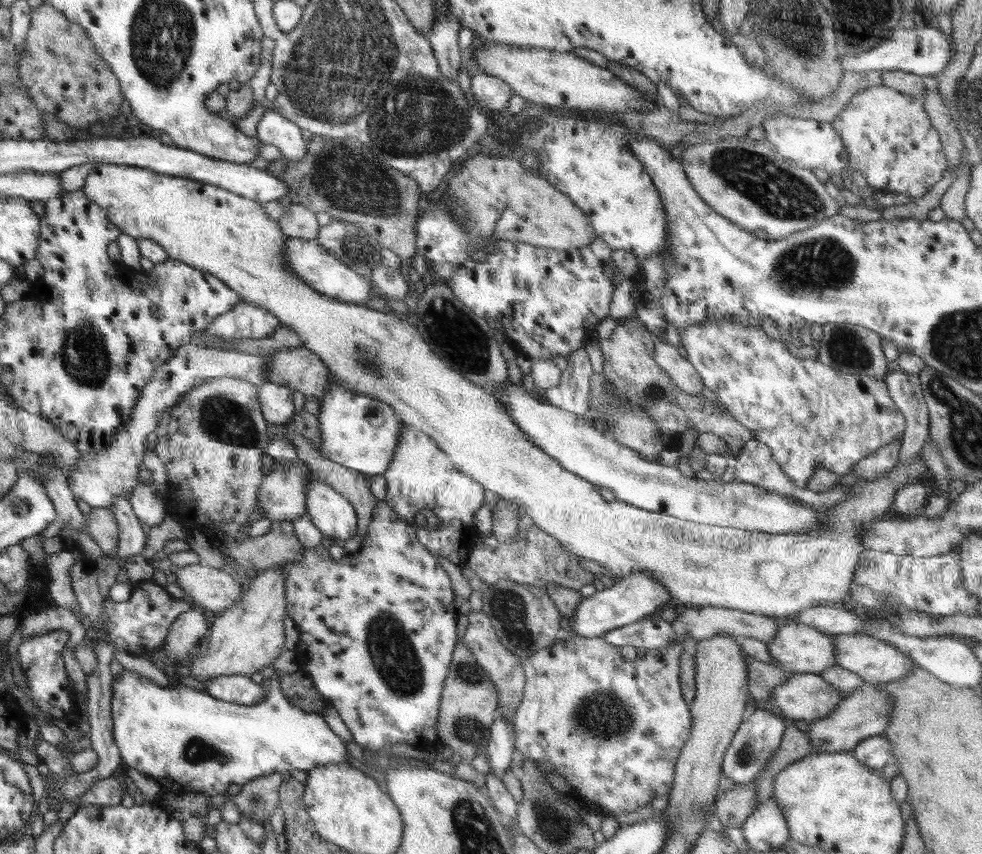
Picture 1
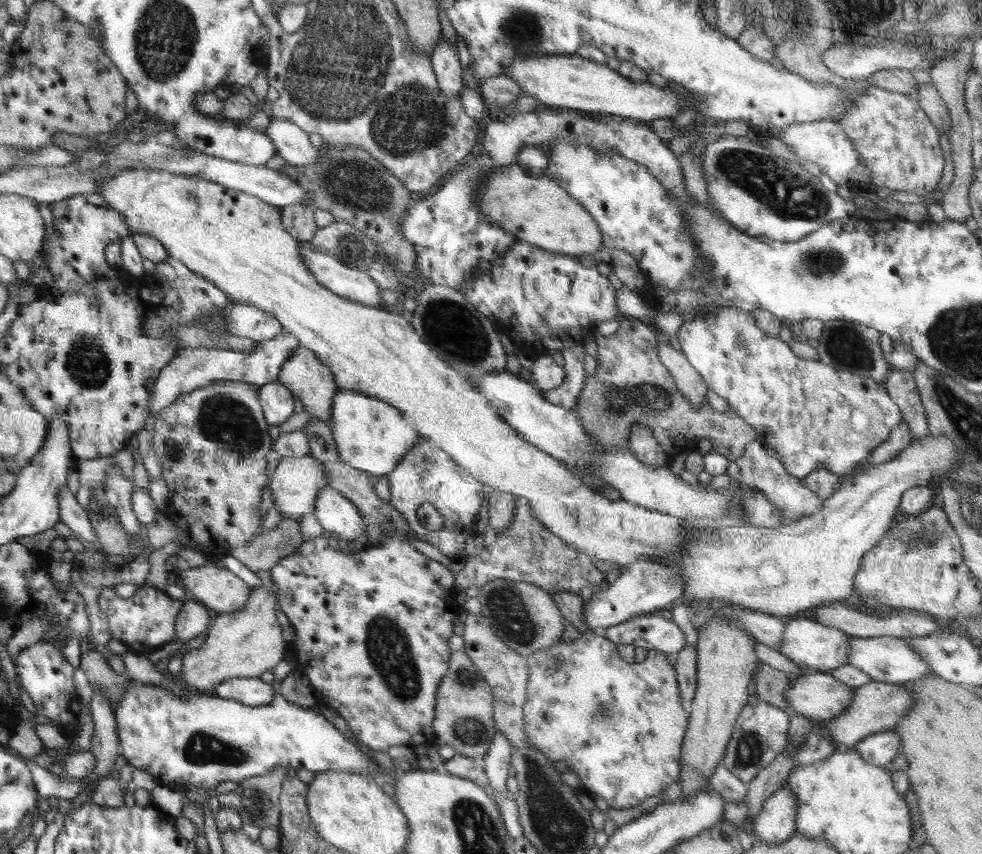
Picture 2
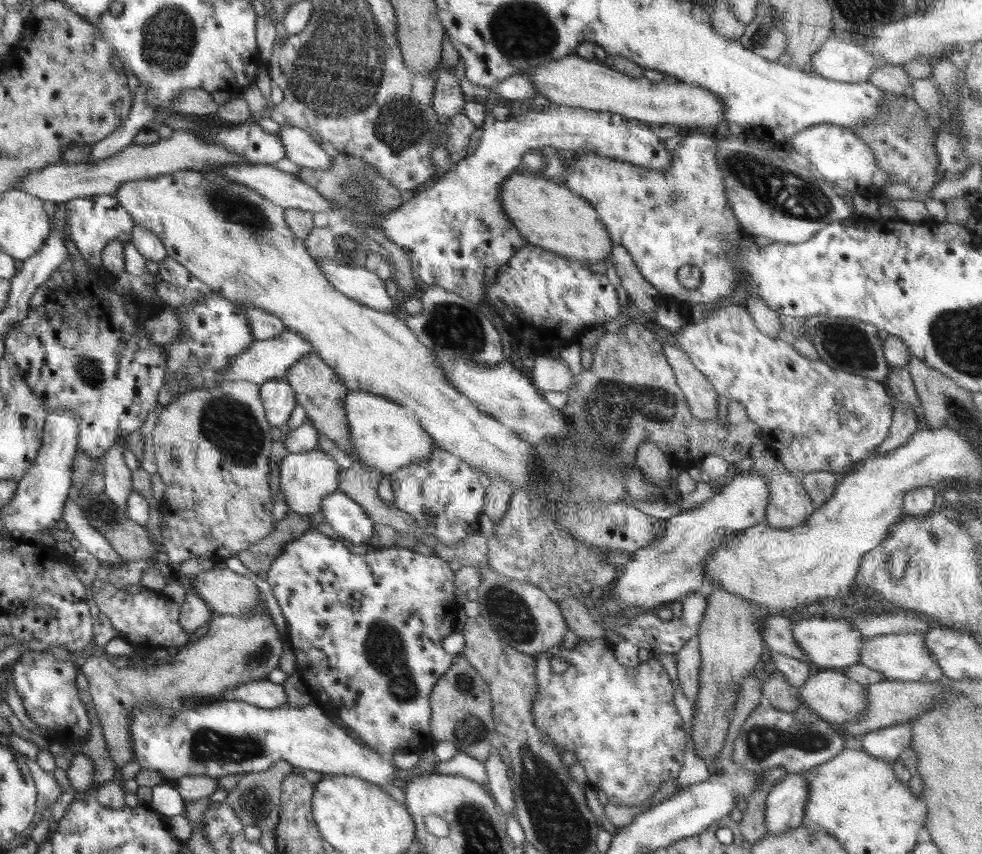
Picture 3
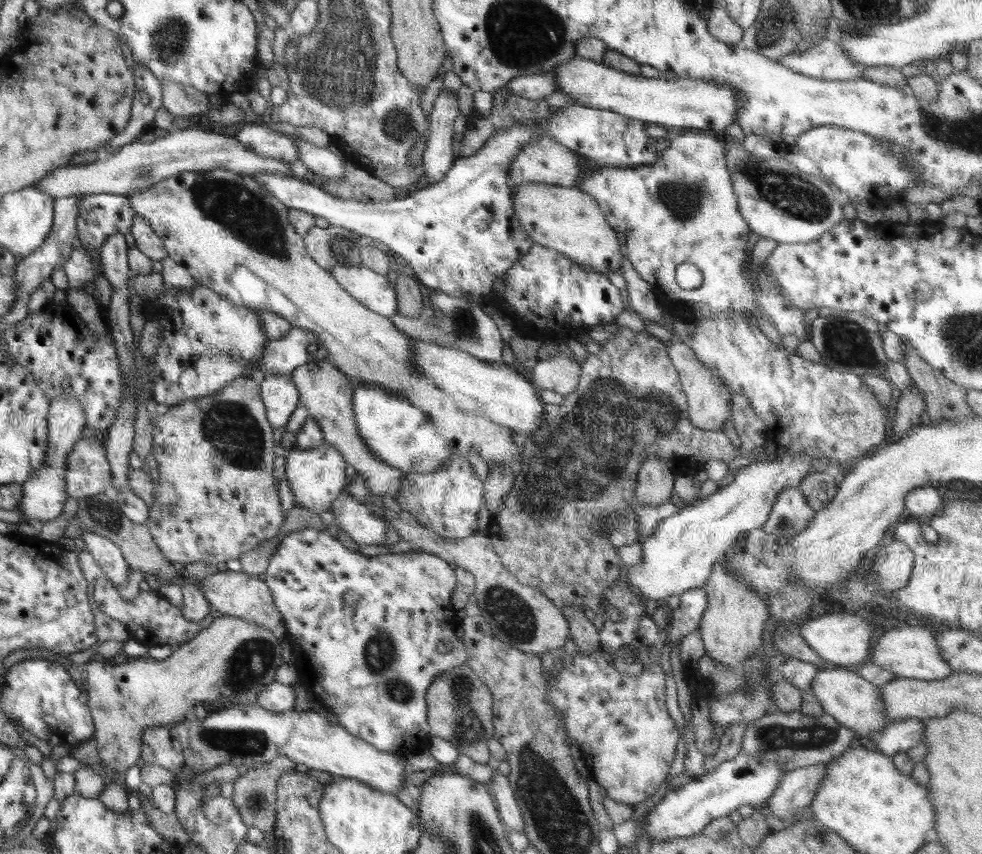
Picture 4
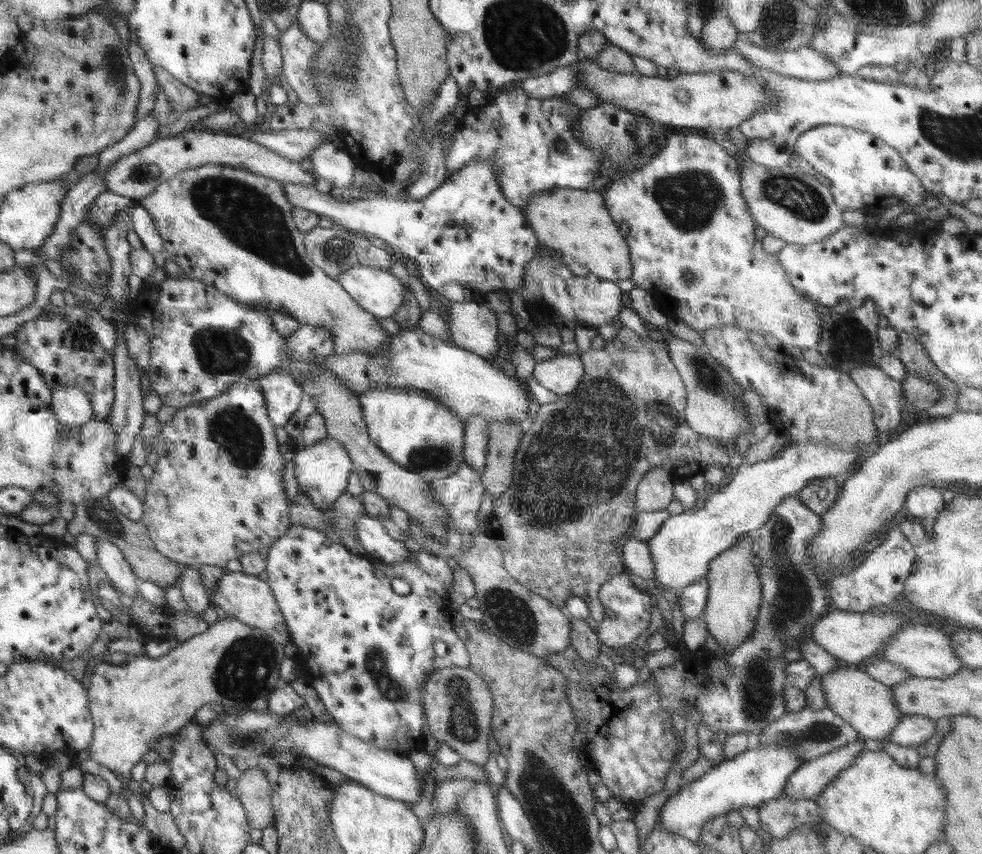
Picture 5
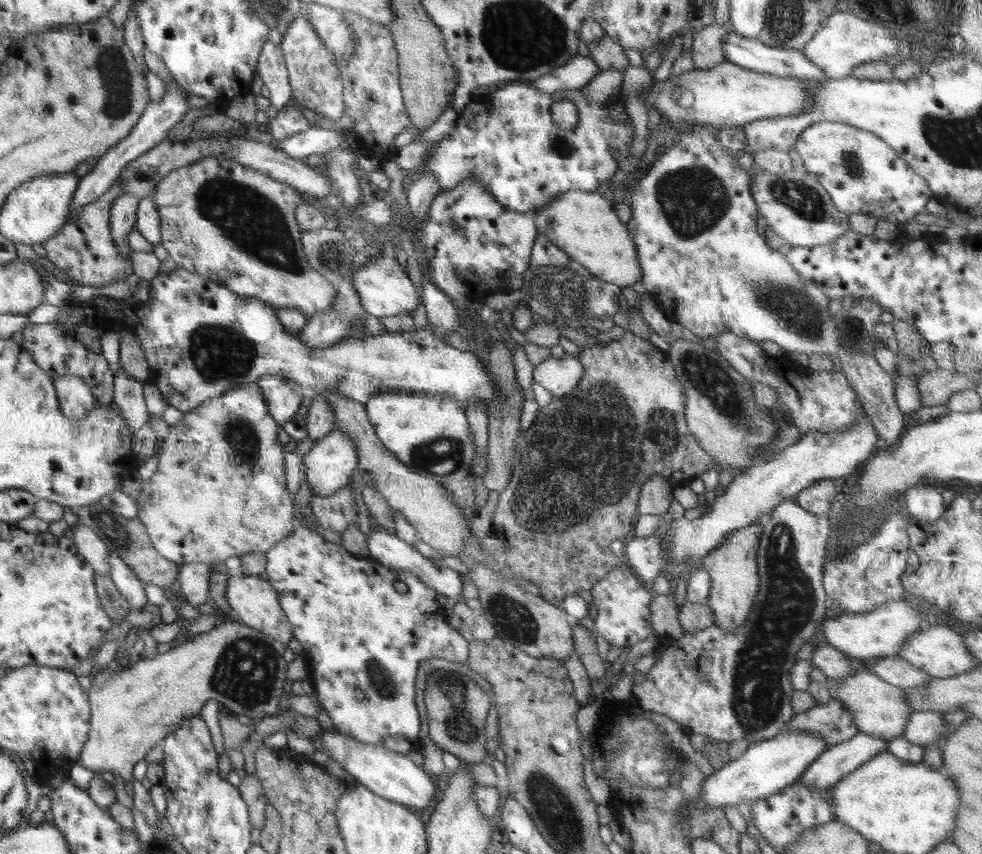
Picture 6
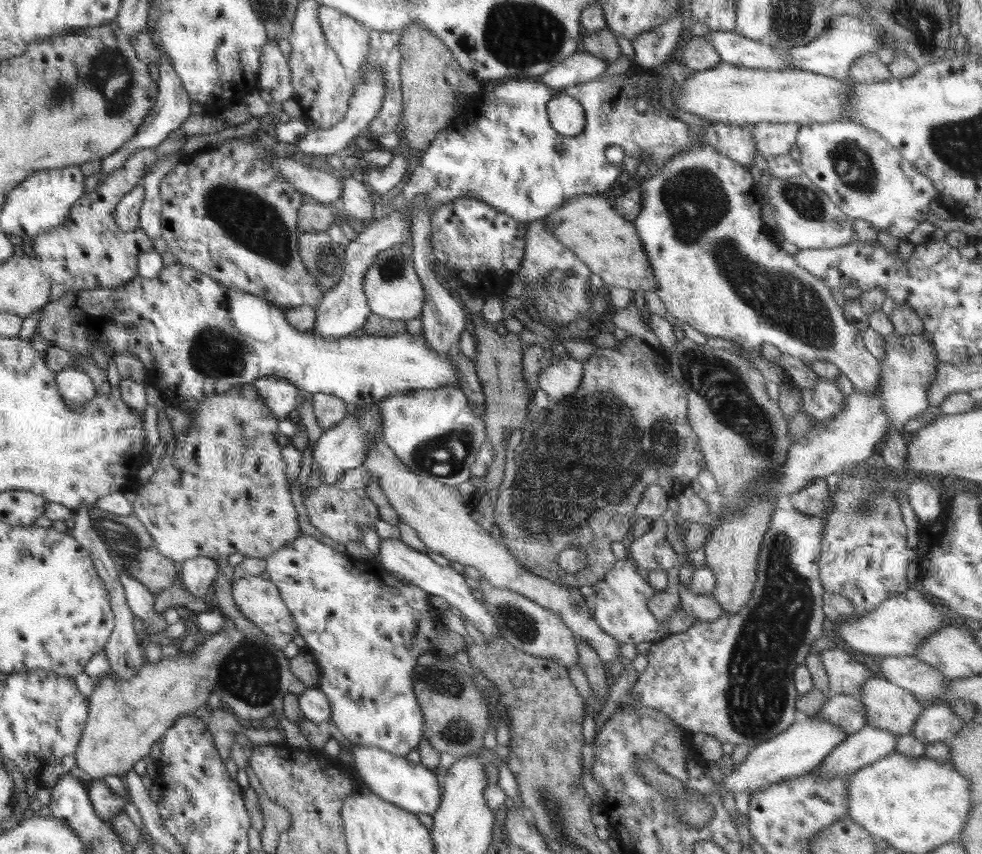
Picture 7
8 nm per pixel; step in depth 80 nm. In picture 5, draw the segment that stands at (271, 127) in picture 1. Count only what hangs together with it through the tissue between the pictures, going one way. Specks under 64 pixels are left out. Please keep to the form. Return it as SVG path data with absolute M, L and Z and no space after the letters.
M331 141L317 146L307 156L307 159L312 163L312 173L315 174L316 177L320 178L327 186L351 188L354 171L359 166L359 159L352 154L352 151L348 153L341 151L337 143L335 141Z

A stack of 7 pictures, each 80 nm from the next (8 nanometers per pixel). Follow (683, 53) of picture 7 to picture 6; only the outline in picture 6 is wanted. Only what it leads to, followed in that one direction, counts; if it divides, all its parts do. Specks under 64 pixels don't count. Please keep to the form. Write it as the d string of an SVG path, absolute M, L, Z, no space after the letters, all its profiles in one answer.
M713 23L696 32L690 52L693 68L710 68L725 60L723 40L731 32L730 26Z

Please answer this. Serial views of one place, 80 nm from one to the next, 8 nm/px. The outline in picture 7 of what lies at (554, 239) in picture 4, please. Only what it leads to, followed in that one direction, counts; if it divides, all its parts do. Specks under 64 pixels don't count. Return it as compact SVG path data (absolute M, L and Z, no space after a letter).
M586 195L572 196L566 204L562 204L558 210L550 212L544 220L544 227L550 229L550 233L564 245L570 249L582 263L591 271L593 277L599 278L604 284L612 284L618 288L628 288L630 290L646 290L655 291L657 287L654 281L654 273L652 273L652 265L650 259L642 247L640 237L636 235L636 227L634 222L628 222L619 216L617 210L611 206L611 202L607 200L606 195Z

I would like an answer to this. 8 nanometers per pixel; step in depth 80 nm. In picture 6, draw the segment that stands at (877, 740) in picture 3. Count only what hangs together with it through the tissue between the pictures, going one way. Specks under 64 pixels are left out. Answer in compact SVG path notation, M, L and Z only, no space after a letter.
M932 711L916 712L910 716L908 726L902 731L902 738L914 745L928 746L942 738L947 723L944 713Z

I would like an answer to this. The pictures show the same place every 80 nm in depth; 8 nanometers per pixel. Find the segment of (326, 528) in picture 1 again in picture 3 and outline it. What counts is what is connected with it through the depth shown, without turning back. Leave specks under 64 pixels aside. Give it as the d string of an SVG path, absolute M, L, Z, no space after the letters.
M338 489L324 496L319 511L324 516L323 524L331 527L337 535L341 535L354 545L367 543L372 536L374 522L368 518L365 510L355 500Z

